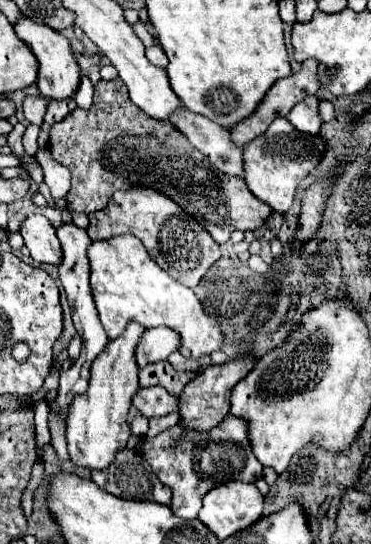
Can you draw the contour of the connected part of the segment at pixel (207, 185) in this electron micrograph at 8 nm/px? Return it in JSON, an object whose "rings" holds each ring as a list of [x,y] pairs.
{"rings":[[[98,81],[94,85],[94,103],[90,109],[76,107],[70,115],[66,115],[60,123],[54,123],[50,129],[48,139],[48,151],[54,161],[68,167],[72,173],[72,187],[66,195],[66,209],[70,213],[92,213],[98,209],[104,209],[108,199],[114,191],[122,187],[122,181],[128,179],[132,183],[128,185],[146,185],[154,187],[156,191],[162,191],[168,195],[178,207],[182,207],[188,215],[192,215],[210,235],[216,243],[226,243],[232,235],[232,231],[254,231],[264,225],[266,217],[272,213],[272,209],[258,201],[246,187],[244,179],[230,177],[224,173],[214,171],[214,167],[208,163],[208,159],[190,145],[190,141],[174,127],[154,121],[148,117],[142,109],[138,109],[130,97],[128,89],[122,81]]]}

